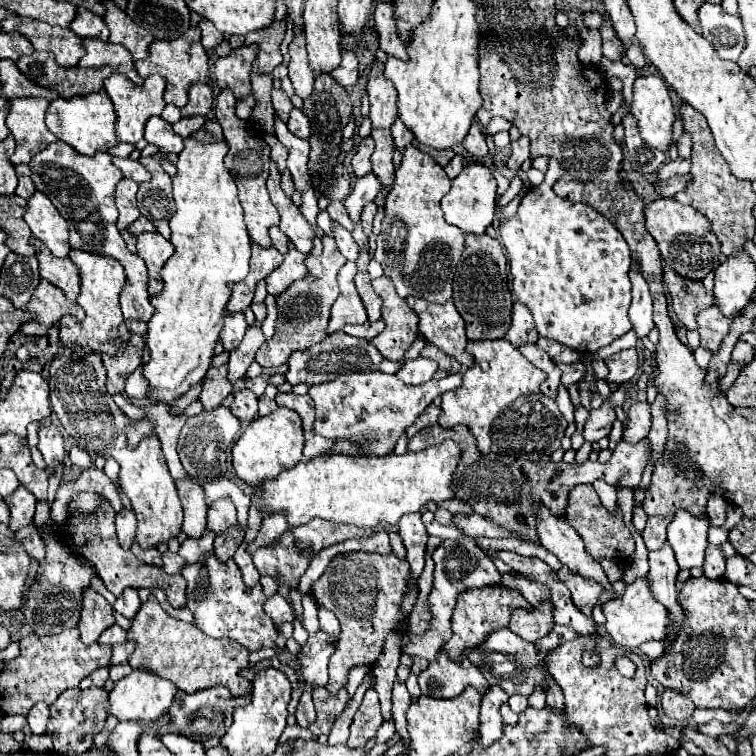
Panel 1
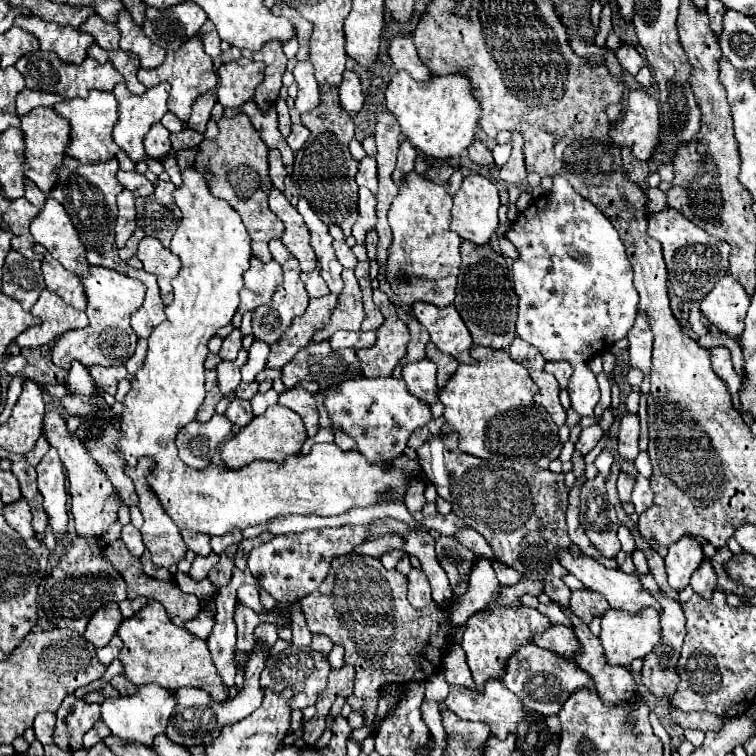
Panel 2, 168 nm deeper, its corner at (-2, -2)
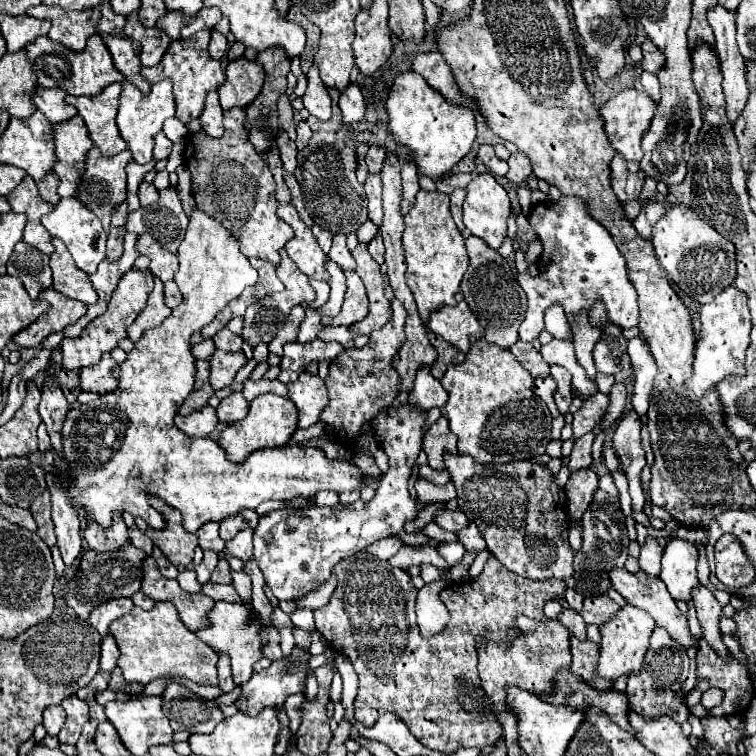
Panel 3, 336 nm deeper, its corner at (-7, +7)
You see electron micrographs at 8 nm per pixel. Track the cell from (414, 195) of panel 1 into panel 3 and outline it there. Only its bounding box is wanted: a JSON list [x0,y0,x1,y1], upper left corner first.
[403,190,469,322]

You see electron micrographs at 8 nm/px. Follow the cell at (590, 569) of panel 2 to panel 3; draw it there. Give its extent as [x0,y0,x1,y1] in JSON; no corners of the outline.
[609,568,695,648]

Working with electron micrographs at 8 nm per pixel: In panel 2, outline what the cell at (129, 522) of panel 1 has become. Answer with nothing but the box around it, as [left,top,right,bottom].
[122,525,146,557]

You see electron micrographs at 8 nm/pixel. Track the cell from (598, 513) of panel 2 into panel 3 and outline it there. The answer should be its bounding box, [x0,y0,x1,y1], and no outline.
[575,488,629,596]

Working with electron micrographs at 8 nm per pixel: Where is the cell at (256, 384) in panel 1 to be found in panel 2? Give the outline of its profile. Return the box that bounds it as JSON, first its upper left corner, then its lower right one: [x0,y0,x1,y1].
[234,381,258,401]

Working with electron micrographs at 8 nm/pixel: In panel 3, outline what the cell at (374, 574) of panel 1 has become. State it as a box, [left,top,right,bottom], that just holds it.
[315,552,565,754]

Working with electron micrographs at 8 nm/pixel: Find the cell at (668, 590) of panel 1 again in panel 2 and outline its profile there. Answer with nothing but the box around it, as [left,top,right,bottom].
[640,573,686,699]

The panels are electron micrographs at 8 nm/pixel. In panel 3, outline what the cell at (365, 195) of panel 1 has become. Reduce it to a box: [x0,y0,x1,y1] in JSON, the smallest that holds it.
[357,222,379,244]

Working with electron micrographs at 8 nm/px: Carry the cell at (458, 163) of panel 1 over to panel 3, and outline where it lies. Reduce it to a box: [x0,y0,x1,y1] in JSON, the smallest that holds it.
[451,188,465,232]

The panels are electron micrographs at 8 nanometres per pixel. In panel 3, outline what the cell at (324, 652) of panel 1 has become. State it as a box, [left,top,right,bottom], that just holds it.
[235,646,311,714]

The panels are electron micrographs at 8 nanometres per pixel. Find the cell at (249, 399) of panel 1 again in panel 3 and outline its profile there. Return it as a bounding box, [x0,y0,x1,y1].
[217,392,249,424]

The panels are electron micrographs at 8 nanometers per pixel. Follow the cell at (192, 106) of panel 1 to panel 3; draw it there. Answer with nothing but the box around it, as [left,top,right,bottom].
[199,90,223,138]

